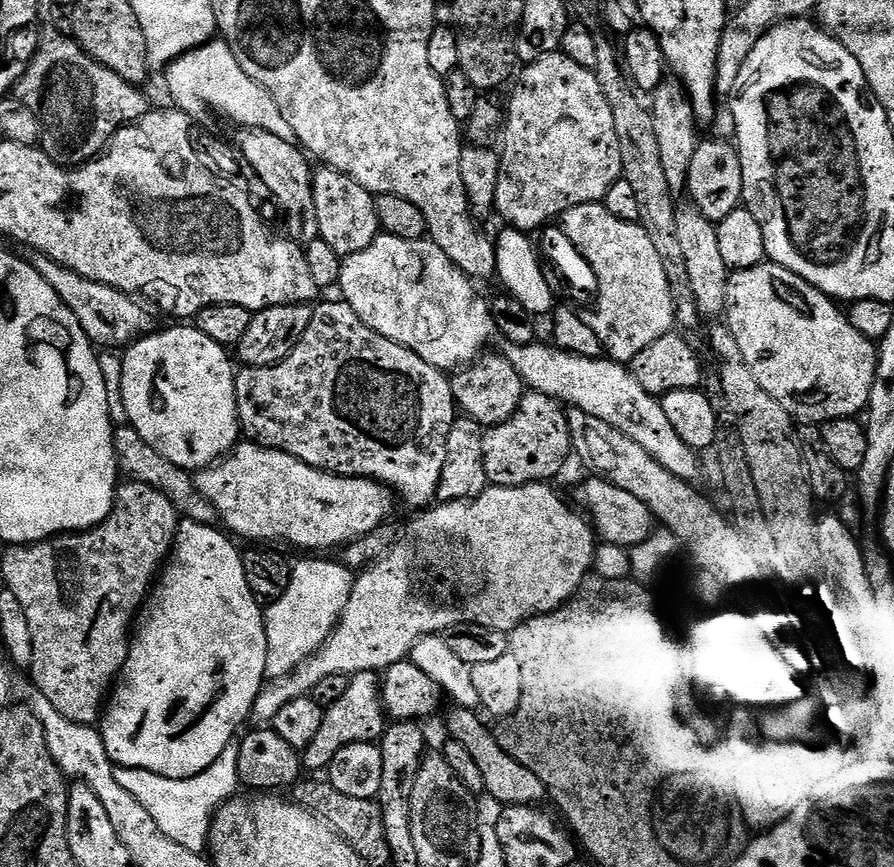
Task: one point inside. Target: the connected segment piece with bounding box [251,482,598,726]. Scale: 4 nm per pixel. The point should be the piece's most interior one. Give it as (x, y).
(494, 560)

